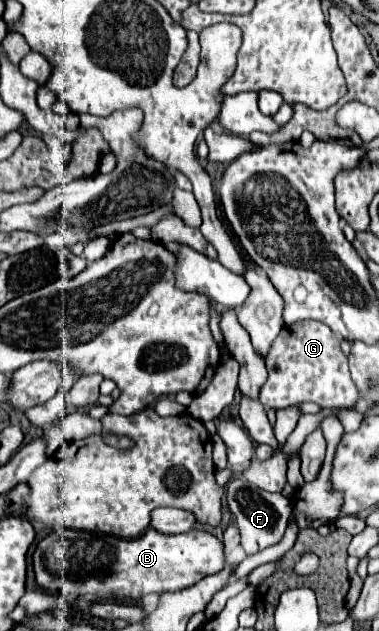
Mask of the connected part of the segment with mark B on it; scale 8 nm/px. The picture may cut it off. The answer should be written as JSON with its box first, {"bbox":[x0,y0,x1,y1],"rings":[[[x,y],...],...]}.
{"bbox":[33,529,223,599],"rings":[[[57,529],[37,543],[33,567],[37,585],[45,591],[67,591],[71,595],[101,595],[119,599],[139,599],[147,593],[179,591],[195,585],[201,577],[223,569],[223,543],[201,529],[179,535],[165,535],[147,529],[137,539],[117,539],[105,533]]]}

